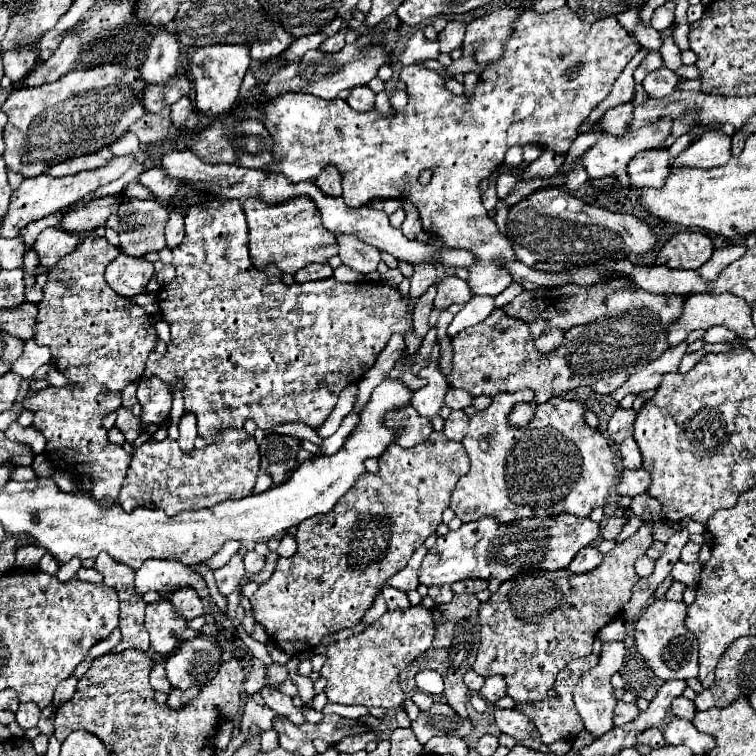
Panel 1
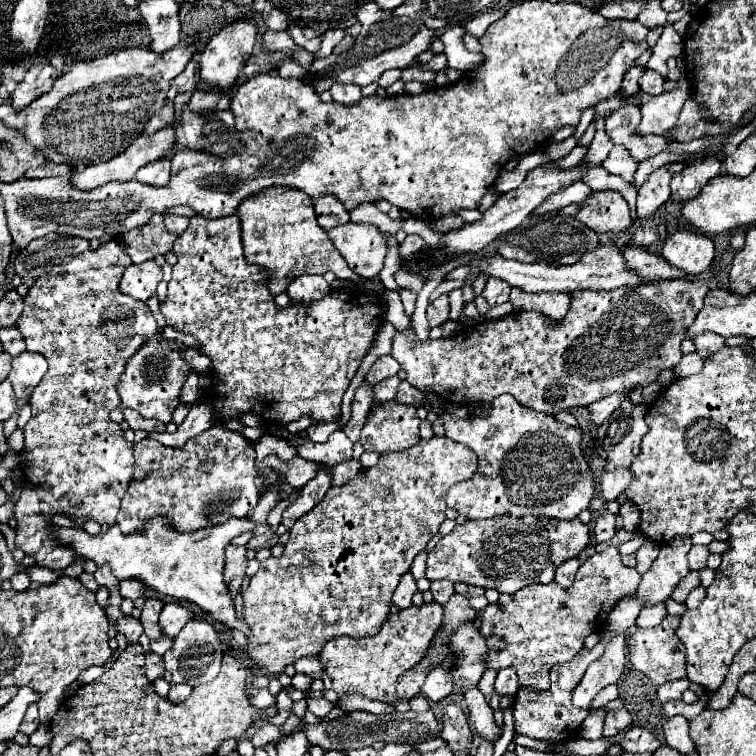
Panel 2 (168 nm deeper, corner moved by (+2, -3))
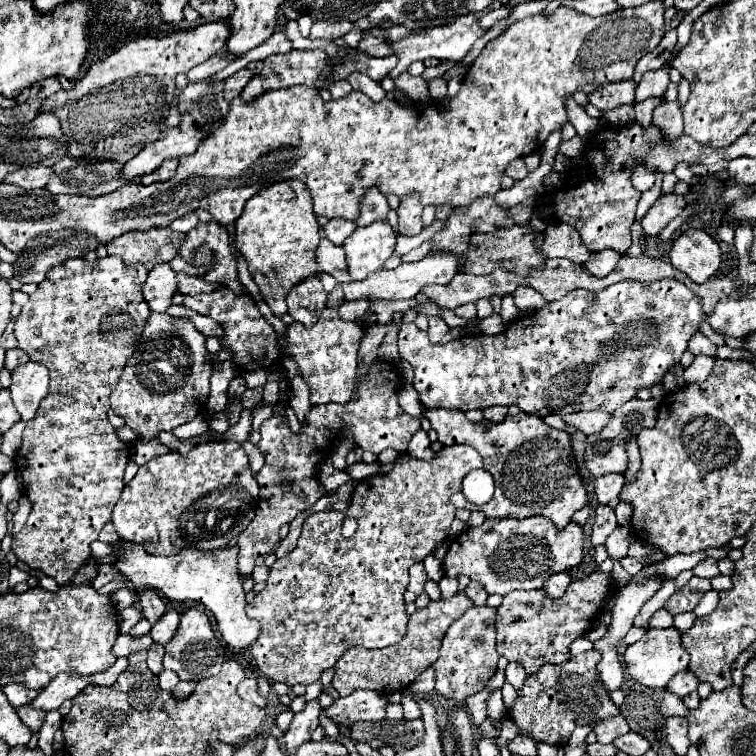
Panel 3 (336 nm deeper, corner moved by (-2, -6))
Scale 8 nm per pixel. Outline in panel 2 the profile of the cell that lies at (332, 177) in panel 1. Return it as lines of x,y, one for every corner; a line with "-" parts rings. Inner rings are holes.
319,196
315,200
315,216
325,230
331,230
335,226
349,222
349,212
335,196

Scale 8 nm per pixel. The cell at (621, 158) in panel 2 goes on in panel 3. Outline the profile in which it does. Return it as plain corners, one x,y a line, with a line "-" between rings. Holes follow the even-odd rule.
635,165
635,169
633,169
633,185
635,185
635,189
639,189
643,193
643,191
651,189
653,183
655,183
655,175
649,173
645,169
645,165

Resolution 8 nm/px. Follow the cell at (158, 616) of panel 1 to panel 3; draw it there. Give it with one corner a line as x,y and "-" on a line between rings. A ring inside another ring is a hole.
143,589
139,593
139,607
143,617
153,625
159,621
159,617
167,611
165,601
159,597
159,593
155,589

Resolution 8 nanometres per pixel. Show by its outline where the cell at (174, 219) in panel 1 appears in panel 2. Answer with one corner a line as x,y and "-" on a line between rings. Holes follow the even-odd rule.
165,216
165,226
171,234
181,236
189,226
189,218
187,216

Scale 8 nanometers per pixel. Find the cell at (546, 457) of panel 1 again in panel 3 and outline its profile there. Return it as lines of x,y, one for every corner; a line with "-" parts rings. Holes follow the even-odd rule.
513,405
503,423
471,423
465,413
449,409
427,409
425,417
437,431
441,445
471,445
483,457
483,469
495,479
495,493
485,505
471,505
463,493
455,493
451,503
469,511
483,511
485,517
515,517
527,519
533,515
549,517
557,529
563,529
575,511
587,503
587,491
579,477
579,469
573,459
571,441
565,431
549,427
541,417
519,413

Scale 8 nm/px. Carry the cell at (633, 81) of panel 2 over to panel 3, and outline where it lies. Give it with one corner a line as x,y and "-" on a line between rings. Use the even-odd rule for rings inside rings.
621,81
621,83
601,85
587,97
589,97
589,103
595,105
599,111
609,111
625,103
635,103
635,83

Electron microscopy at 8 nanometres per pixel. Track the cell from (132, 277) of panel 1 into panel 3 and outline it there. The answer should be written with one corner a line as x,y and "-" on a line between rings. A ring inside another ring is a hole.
161,263
149,271
143,295
145,295
145,301
149,303
151,311
165,313
177,291
179,291
177,273
167,263

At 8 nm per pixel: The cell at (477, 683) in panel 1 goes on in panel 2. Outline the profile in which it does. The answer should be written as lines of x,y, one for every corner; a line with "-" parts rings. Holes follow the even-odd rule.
473,686
473,688
465,690
463,696
465,696
465,704
469,708
469,716
471,716
475,730
489,742
493,742
497,736
501,736
501,728
493,720
493,708
487,704
483,692
477,686

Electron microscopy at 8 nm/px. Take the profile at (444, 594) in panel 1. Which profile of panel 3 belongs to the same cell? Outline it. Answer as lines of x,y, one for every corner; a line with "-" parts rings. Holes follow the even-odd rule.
443,577
439,581
439,589
441,589
441,599
449,599
457,593
457,579
455,577

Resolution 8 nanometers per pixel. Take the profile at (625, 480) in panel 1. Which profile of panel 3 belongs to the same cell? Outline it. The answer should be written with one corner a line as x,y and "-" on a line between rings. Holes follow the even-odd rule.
605,473
601,477
595,479
595,495
597,495
597,501
607,505
613,497
619,495
621,487
623,487
625,479
623,475
617,475
617,473

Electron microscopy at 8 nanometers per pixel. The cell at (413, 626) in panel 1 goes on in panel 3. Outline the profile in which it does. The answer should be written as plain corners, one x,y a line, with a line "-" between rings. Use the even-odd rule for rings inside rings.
457,593
451,599
431,601
425,609
417,609
409,617
409,629
407,629
405,639
401,639
397,645
377,649
377,651
369,651
365,647
349,649
349,653
345,653
345,657
341,657
335,665
333,687
339,691
341,697
357,689
373,689
383,695
407,689
427,667
431,667
437,661
441,637
445,635
449,625
471,607
473,607
473,601
469,601
467,595

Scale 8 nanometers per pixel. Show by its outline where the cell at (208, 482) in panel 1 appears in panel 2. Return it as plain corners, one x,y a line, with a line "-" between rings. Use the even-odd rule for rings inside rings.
211,426
187,440
183,448
169,448
145,438
135,444
133,506
121,506
117,524
127,534
139,530
149,518
169,516
177,530
189,532
213,526
231,516
241,518
247,516
259,500
255,478
255,448
239,432

